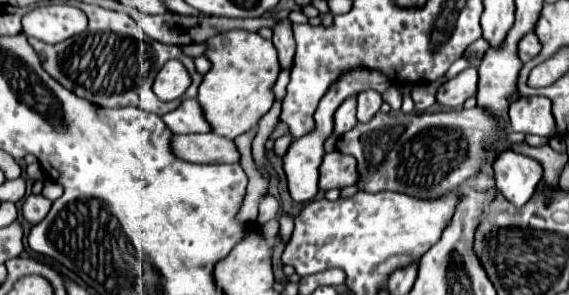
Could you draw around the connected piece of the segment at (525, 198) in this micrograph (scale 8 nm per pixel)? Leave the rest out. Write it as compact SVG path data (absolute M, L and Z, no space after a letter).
M511 150L503 152L493 168L499 192L517 208L531 200L543 178L543 166L537 160Z

